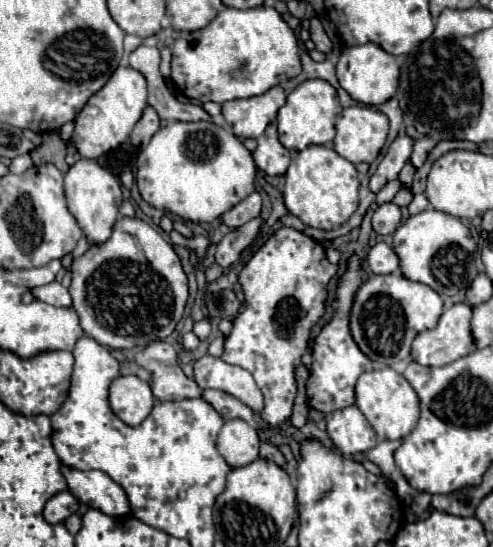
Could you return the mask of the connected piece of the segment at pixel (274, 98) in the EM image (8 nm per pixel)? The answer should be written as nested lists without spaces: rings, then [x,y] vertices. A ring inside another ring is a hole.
[[[273,87],[263,95],[249,99],[235,99],[223,103],[223,117],[237,137],[257,139],[265,127],[275,119],[285,103],[283,87]]]

